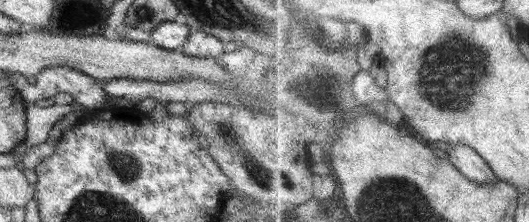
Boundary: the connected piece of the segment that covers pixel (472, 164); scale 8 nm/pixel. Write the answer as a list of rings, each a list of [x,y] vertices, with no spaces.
[[[450,144],[449,159],[466,175],[481,183],[500,181],[490,163],[474,148],[465,144]]]

